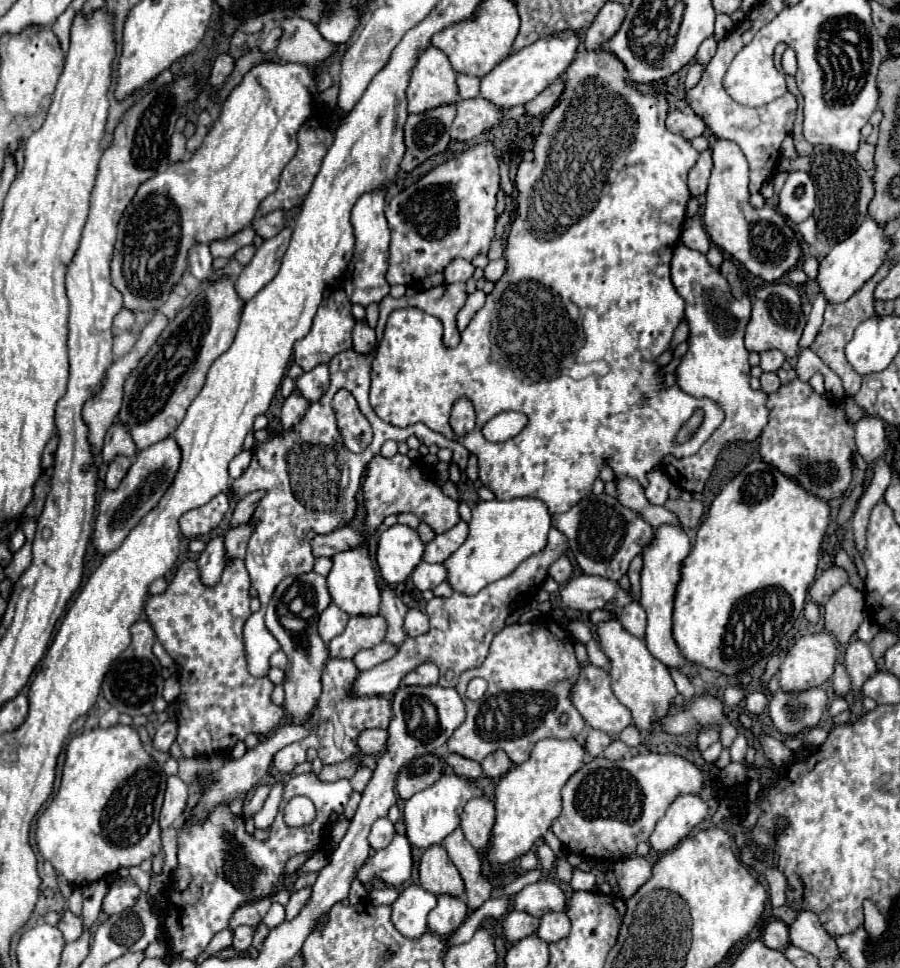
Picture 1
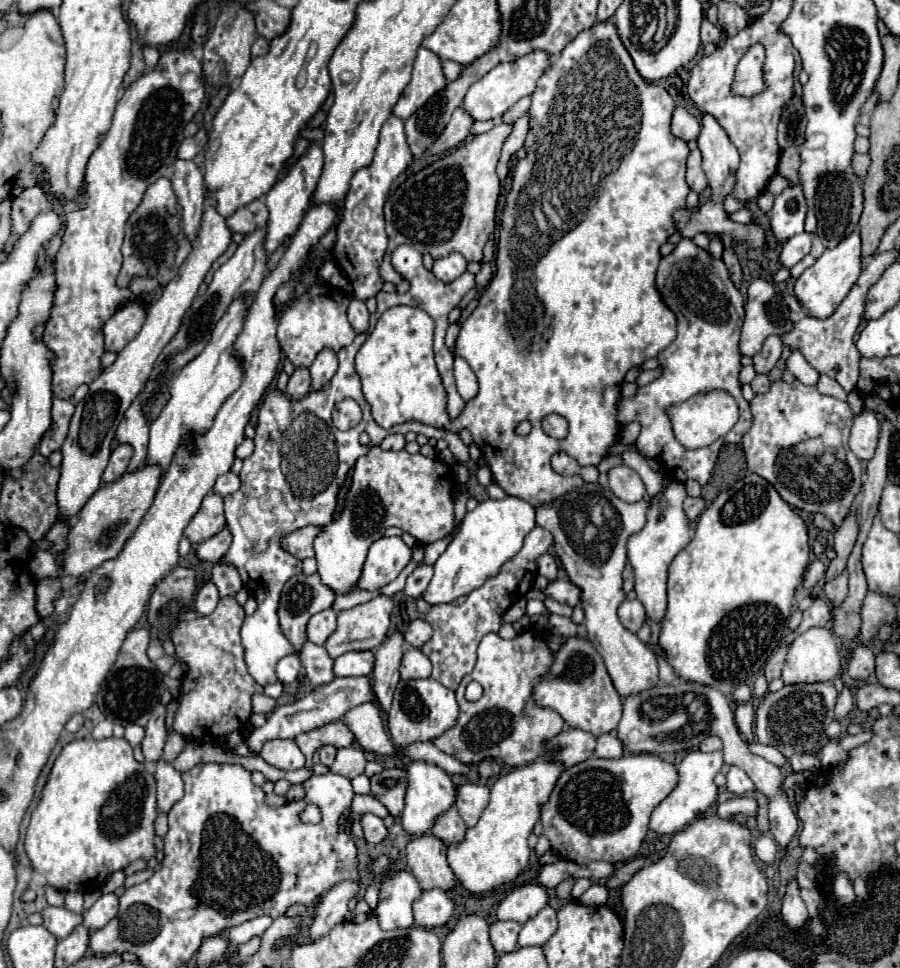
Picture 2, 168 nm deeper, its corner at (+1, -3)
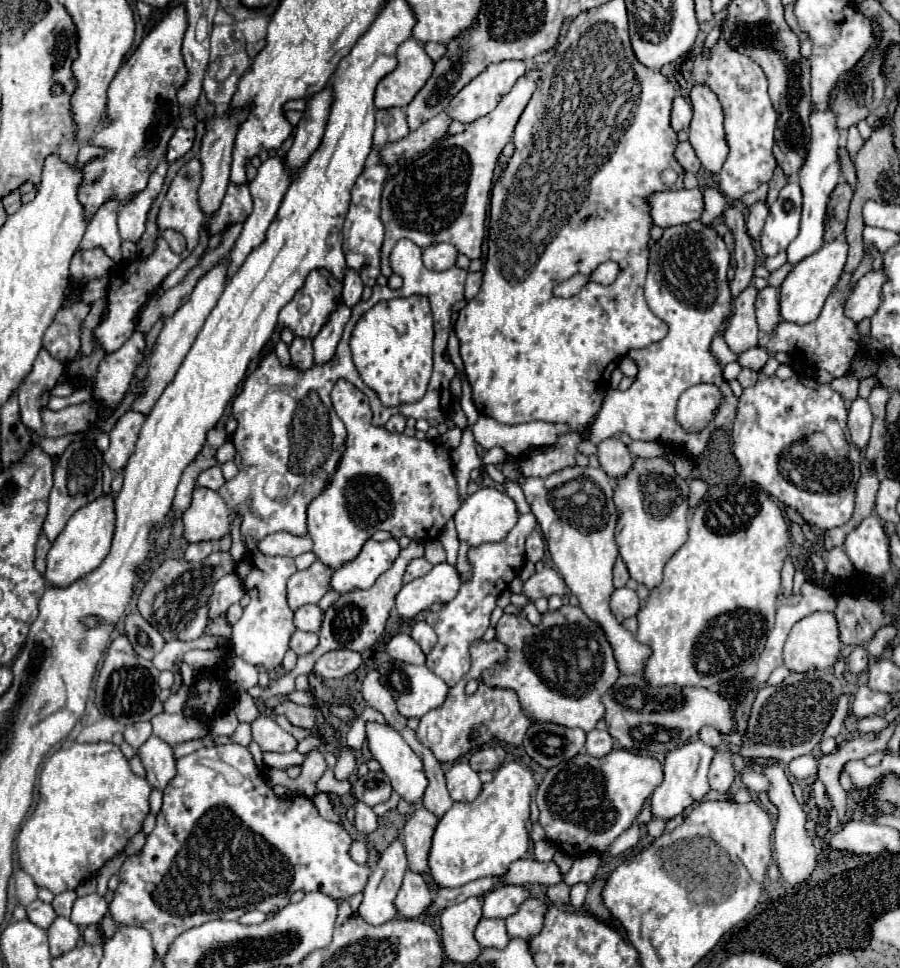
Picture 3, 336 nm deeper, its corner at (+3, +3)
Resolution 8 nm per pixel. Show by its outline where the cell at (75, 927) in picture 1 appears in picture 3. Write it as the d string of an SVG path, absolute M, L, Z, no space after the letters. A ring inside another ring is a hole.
M34 900L30 906L26 906L26 914L28 914L28 920L30 922L34 922L36 926L40 926L44 930L56 918L56 912L52 910L52 906L46 904L46 902L42 902L42 900Z

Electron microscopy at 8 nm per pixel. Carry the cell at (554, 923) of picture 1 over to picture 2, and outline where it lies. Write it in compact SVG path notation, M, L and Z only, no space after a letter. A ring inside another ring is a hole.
M544 906L538 916L530 918L518 936L518 946L544 946L552 934L558 928L558 916L556 910L550 906Z

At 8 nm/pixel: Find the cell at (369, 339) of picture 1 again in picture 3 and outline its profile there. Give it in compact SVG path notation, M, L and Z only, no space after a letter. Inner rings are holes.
M348 266L344 268L344 288L342 288L342 300L346 306L354 306L356 302L360 302L360 296L362 296L362 280L360 280L360 274L356 270L350 270Z

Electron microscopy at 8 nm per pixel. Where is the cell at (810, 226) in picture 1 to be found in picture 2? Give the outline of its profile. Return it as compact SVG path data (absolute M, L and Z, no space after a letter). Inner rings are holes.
M802 232L802 234L792 236L792 238L784 244L784 248L782 248L780 262L782 262L786 268L792 268L792 266L794 266L796 262L800 262L806 254L810 254L812 242L814 242L814 234L812 234L812 232Z

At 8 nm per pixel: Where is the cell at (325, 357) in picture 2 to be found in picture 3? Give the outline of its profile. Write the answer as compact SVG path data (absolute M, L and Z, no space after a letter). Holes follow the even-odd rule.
M338 300L338 310L330 314L330 322L326 322L326 326L322 326L322 330L314 338L314 362L316 364L324 364L334 356L336 346L342 338L342 330L348 320L350 320L350 308L342 300Z

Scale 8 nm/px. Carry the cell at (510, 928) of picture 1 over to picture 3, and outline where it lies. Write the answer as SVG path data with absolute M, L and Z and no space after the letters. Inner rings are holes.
M482 918L476 926L474 938L482 948L488 948L488 946L504 948L510 940L506 934L506 924L502 918Z

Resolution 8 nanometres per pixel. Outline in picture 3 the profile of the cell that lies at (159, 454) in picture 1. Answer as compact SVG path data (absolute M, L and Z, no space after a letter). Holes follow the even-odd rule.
M102 496L88 506L80 508L66 524L62 534L54 540L48 558L46 558L46 572L44 580L48 586L70 586L70 582L76 582L78 578L84 578L90 574L90 570L96 570L102 564L102 558L110 552L114 534L114 500L112 496Z

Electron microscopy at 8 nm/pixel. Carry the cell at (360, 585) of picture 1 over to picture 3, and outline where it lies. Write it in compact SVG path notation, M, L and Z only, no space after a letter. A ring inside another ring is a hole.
M338 380L332 390L332 404L338 418L346 426L346 446L334 476L320 496L316 496L308 506L308 536L314 542L314 554L330 568L338 568L350 560L354 560L368 538L376 530L386 530L392 538L408 536L418 542L436 540L442 534L446 522L456 514L462 506L458 484L452 472L450 452L440 446L438 448L430 440L408 438L400 432L388 432L384 426L372 424L372 410L364 392L360 392L354 384L346 380Z

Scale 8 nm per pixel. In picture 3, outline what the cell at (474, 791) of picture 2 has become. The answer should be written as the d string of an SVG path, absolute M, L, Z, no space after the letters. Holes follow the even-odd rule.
M454 762L446 772L446 786L454 802L472 802L478 796L482 782L468 762Z

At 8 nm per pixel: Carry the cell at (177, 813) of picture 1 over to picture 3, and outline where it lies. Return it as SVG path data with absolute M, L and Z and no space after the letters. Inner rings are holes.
M150 736L138 748L138 756L146 768L146 778L154 788L164 790L166 784L176 776L176 762L172 748L162 738Z

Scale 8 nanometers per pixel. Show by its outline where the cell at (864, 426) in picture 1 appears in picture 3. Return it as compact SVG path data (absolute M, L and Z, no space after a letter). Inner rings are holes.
M854 398L848 408L848 430L852 436L852 444L856 448L866 448L868 438L870 438L870 428L872 428L872 412L870 406L864 398Z

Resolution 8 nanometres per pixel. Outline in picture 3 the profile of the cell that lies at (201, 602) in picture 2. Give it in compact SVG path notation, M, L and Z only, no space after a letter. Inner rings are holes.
M204 606L204 608L200 608L196 612L196 616L188 622L186 630L182 630L182 634L178 636L178 640L188 642L188 640L200 638L204 634L204 630L206 630L206 624L208 624L208 606Z

